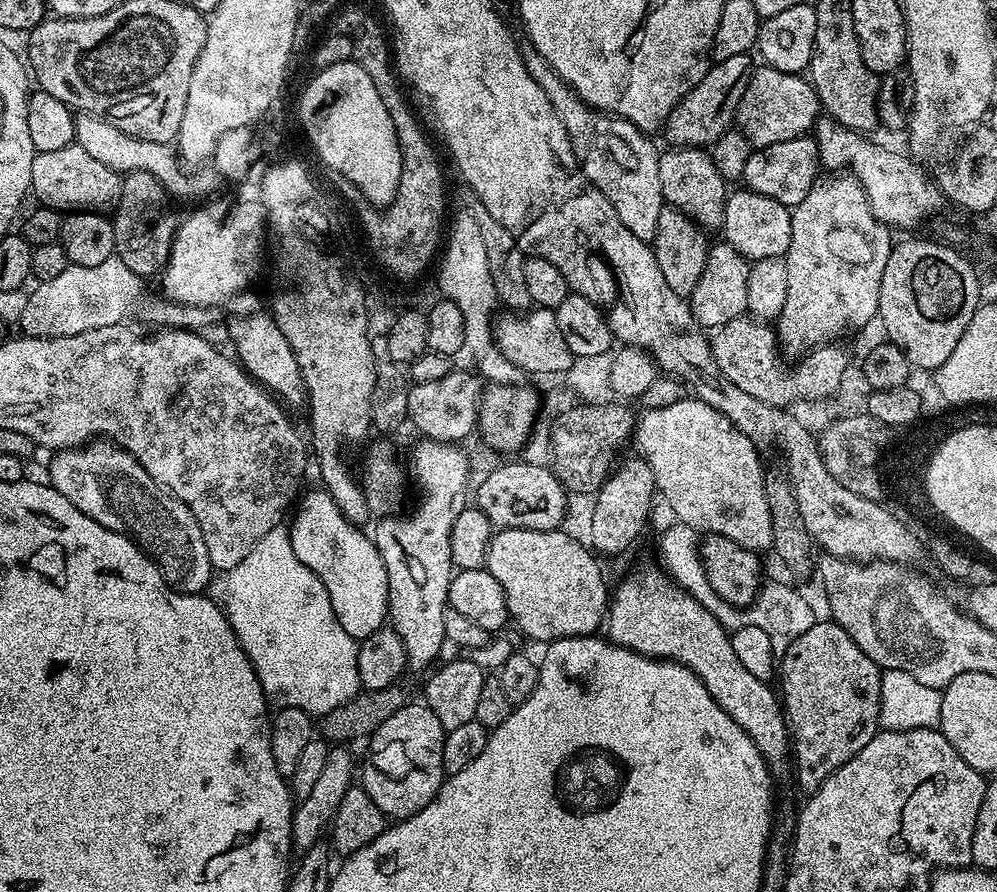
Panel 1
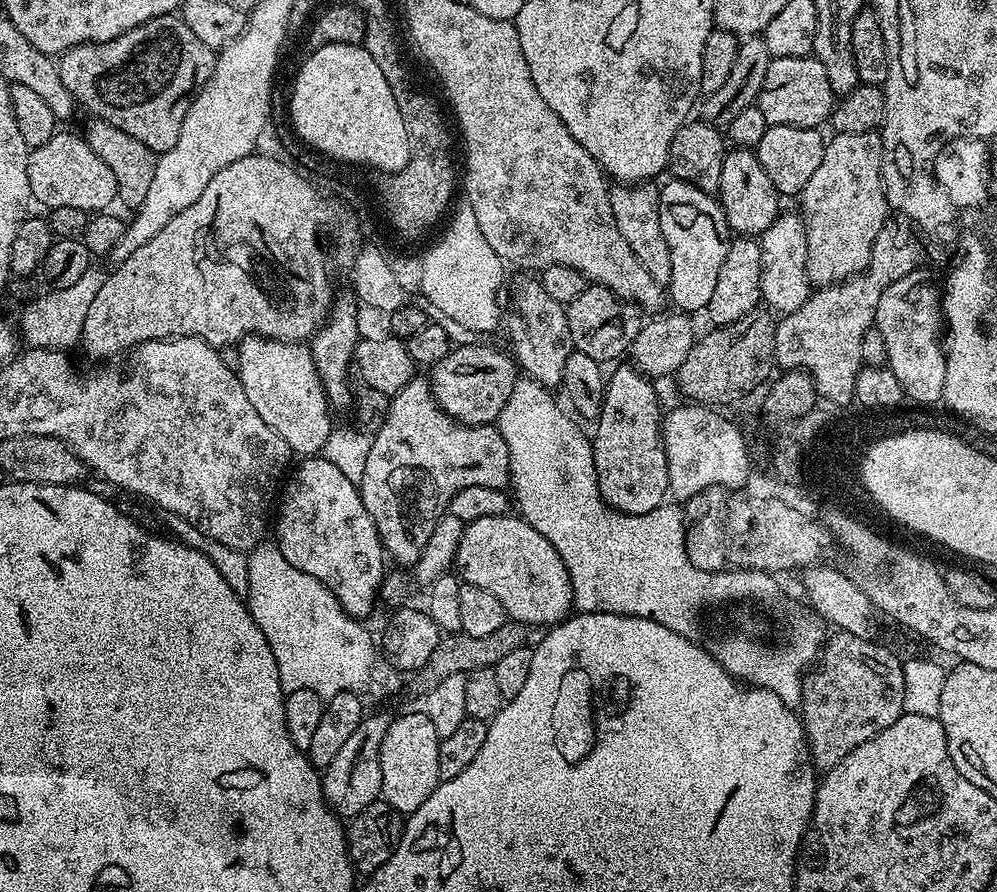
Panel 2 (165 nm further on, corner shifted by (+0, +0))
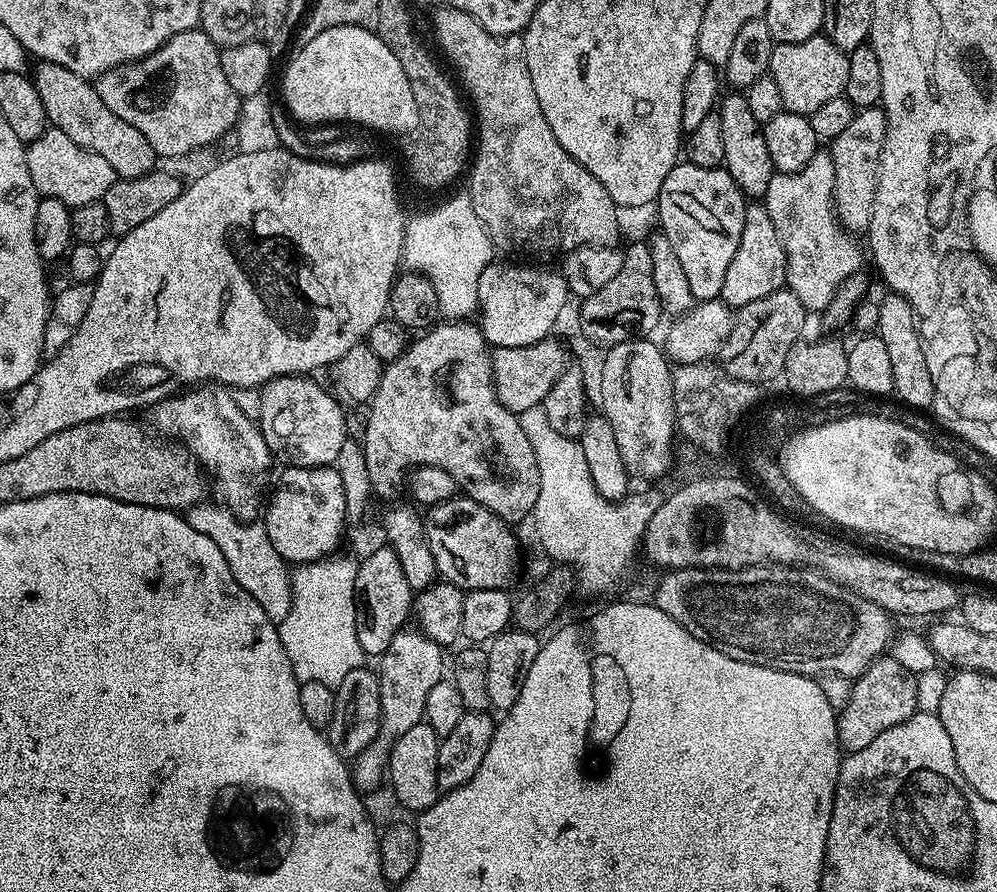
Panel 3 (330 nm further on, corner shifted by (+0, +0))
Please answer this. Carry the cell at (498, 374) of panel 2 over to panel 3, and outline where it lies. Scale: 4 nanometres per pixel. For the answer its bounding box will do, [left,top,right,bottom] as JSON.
[490,338,569,414]

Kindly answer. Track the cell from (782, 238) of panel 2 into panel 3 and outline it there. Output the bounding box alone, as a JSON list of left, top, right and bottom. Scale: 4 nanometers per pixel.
[762,150,861,313]

